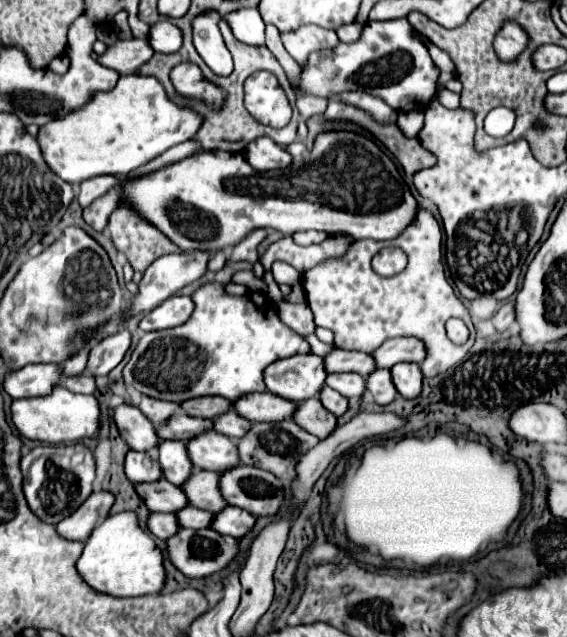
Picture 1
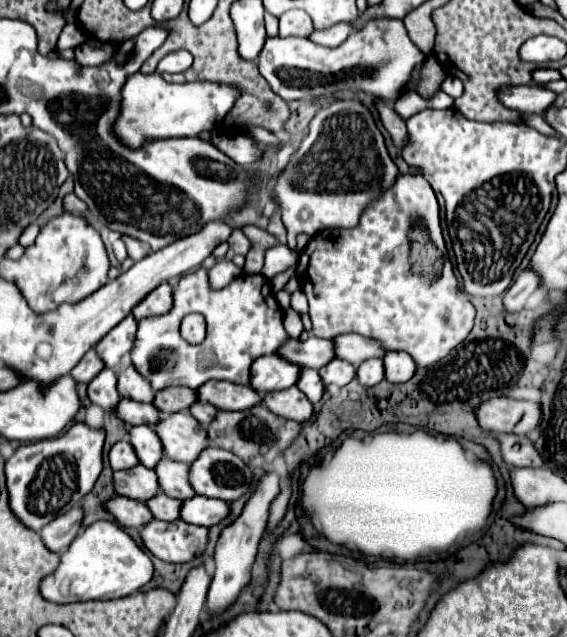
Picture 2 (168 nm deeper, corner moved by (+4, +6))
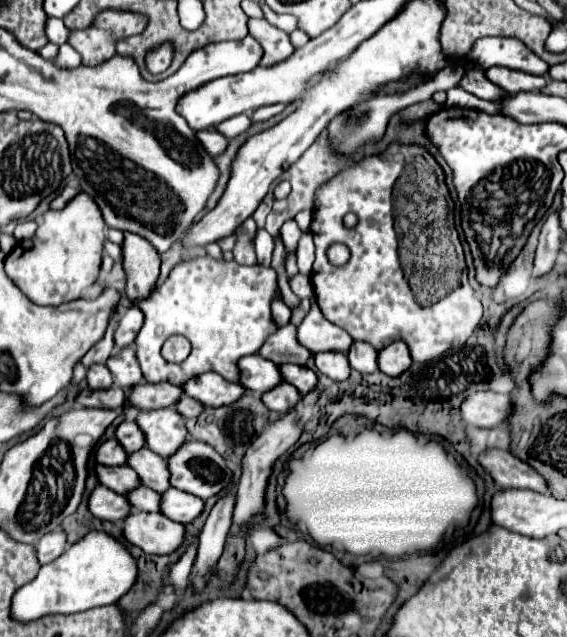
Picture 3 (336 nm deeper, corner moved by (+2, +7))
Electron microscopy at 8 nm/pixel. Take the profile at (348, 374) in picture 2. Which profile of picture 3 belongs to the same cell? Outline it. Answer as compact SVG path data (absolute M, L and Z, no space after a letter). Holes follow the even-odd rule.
M318 352L316 368L336 382L342 382L346 376L350 376L350 364L344 352Z

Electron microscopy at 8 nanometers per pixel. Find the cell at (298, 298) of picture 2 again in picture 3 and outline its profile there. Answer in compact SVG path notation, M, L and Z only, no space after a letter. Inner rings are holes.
M296 274L294 278L290 278L290 288L298 298L310 298L312 296L312 284L310 278L304 274Z

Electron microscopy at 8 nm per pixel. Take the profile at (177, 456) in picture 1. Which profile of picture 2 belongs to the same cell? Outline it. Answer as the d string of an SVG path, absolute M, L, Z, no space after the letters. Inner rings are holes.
M138 425L130 429L130 443L136 449L136 455L140 463L148 469L154 469L160 459L164 457L164 449L160 445L160 437L156 437L156 431L148 425Z

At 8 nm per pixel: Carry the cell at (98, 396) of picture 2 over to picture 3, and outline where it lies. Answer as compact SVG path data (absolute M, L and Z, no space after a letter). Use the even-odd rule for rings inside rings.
M92 364L88 368L86 374L86 382L92 390L102 390L102 388L110 388L112 386L112 376L110 370L104 364Z

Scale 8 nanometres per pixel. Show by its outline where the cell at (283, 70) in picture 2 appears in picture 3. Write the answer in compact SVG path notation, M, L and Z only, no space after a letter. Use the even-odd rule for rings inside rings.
M248 18L248 32L250 32L250 36L254 36L262 44L262 48L266 52L266 58L262 58L260 66L278 64L294 52L294 46L290 44L288 34L274 28L264 18L260 18L260 20L258 18Z

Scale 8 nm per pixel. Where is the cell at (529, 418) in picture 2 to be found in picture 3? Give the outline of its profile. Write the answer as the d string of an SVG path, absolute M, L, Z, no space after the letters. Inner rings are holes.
M472 392L470 396L466 396L460 408L462 422L480 428L504 424L508 414L510 414L510 396L496 392Z

